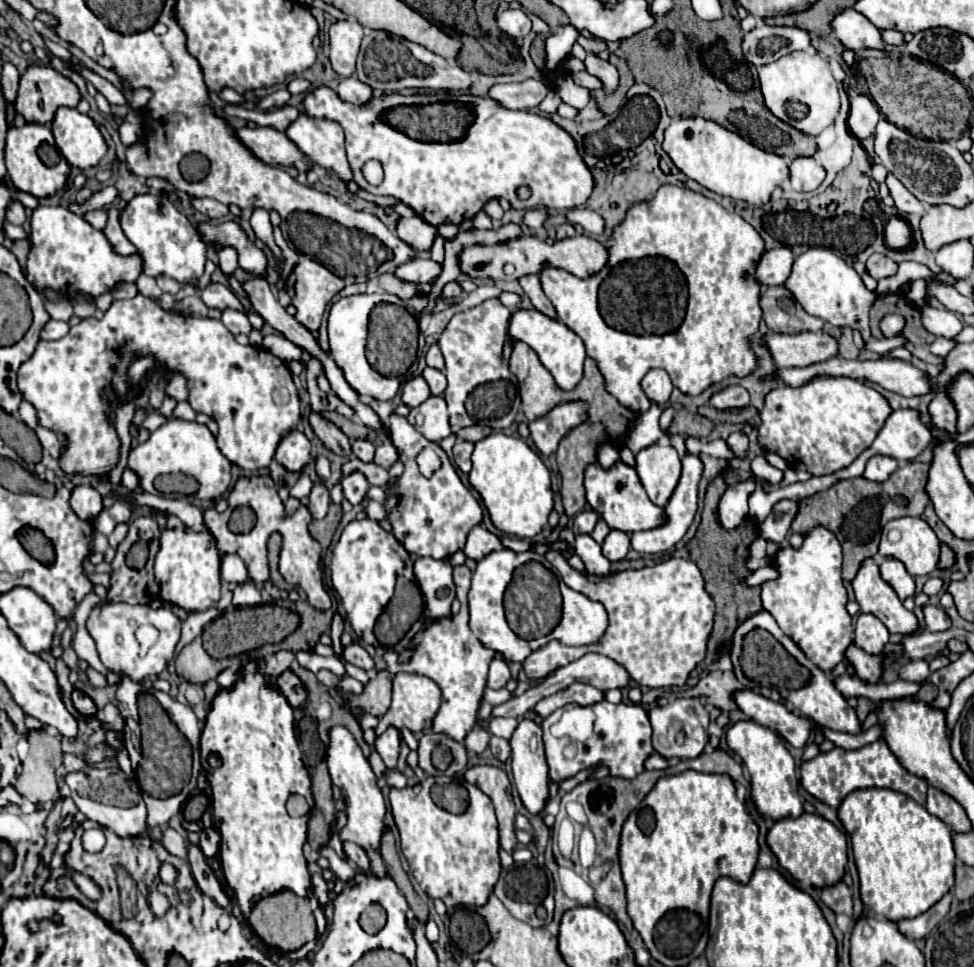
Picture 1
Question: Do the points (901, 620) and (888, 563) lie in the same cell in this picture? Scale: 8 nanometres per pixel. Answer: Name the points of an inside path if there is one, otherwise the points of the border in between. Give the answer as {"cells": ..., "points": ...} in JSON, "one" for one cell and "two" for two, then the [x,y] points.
{"cells":"two","points":[[879,567],[882,579],[894,589],[903,602]]}

